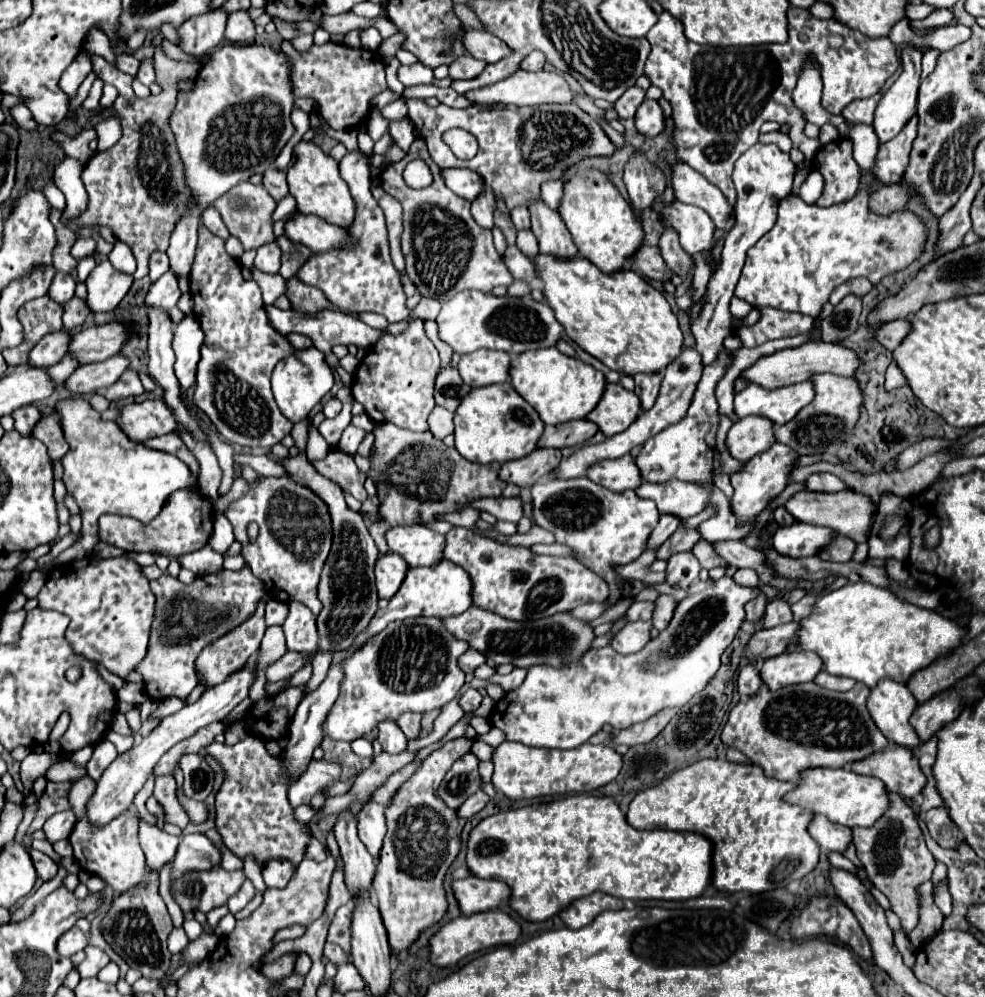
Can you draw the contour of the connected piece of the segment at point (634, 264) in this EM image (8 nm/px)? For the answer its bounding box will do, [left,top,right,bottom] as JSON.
[631,244,671,280]

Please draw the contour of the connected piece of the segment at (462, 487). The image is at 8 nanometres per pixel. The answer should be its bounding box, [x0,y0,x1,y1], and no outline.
[369,424,507,554]

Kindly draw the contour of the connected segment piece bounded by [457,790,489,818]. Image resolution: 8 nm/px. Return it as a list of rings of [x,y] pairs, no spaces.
[[[479,790],[479,792],[475,792],[471,798],[465,800],[465,804],[457,810],[457,816],[459,816],[459,818],[469,818],[469,816],[477,814],[487,802],[489,802],[489,796]]]

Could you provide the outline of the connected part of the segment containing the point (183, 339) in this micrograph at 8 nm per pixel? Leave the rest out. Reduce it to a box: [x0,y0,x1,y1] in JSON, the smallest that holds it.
[173,314,203,388]

